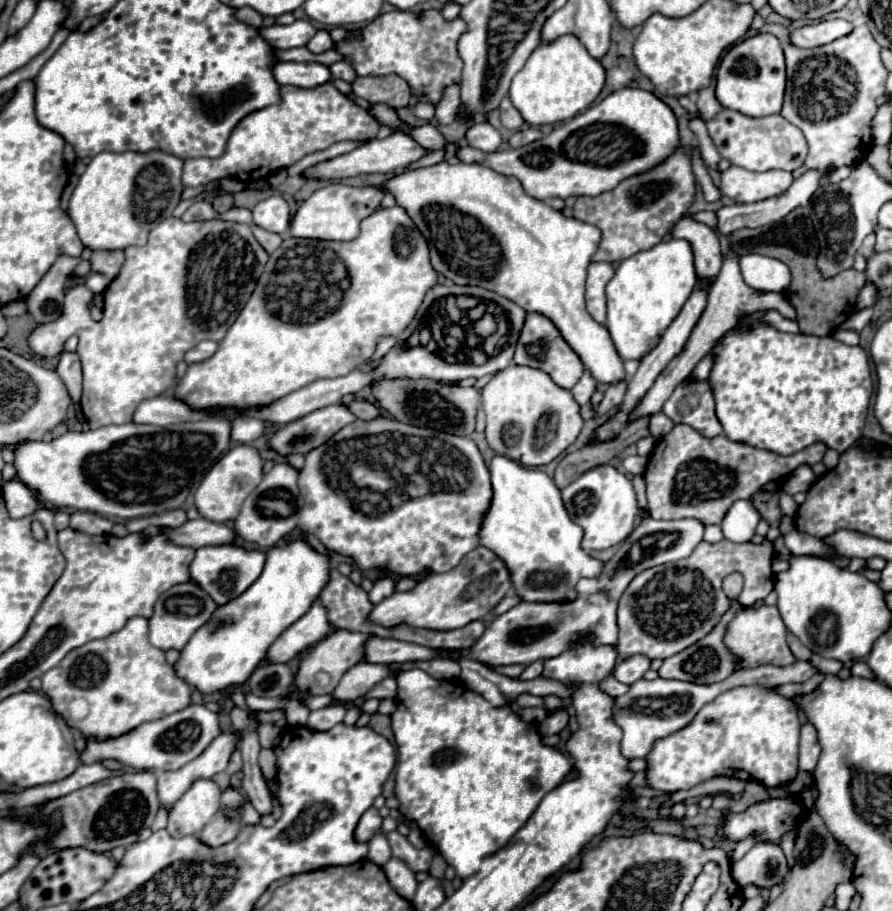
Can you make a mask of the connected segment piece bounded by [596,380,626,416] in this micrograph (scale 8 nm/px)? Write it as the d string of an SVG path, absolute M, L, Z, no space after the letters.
M620 380L620 382L612 384L612 386L606 390L606 394L604 394L604 400L596 406L596 416L602 416L602 414L614 410L614 408L622 402L624 392L626 392L626 380Z

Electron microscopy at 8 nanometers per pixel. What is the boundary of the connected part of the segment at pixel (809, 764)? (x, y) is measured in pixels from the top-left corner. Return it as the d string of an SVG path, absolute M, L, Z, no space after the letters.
M806 722L802 726L802 736L800 736L800 770L814 776L818 758L820 758L820 744L816 738L816 730L812 728L812 724Z

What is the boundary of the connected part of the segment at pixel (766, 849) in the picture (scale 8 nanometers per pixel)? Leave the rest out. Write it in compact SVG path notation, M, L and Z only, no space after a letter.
M758 842L742 860L732 866L732 876L740 886L756 884L760 888L770 888L780 884L786 872L786 856L780 846L772 842Z

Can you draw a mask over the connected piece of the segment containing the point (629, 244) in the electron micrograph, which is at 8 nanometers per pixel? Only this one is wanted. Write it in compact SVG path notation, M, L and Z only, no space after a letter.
M678 146L658 166L622 180L614 190L600 196L580 196L574 204L574 218L594 224L602 232L600 246L592 256L592 262L618 264L628 256L648 250L662 242L674 224L688 214L696 198L696 176L692 172L692 152L696 146Z

